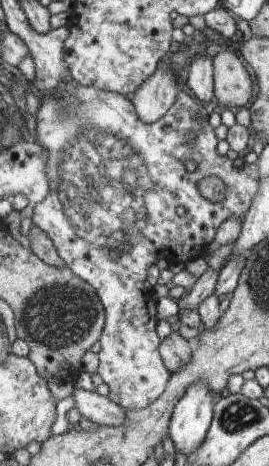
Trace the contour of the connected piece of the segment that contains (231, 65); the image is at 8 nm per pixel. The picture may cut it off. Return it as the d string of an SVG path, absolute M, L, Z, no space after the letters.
M218 48L213 50L211 59L215 100L232 111L246 106L251 96L251 78L237 56Z

